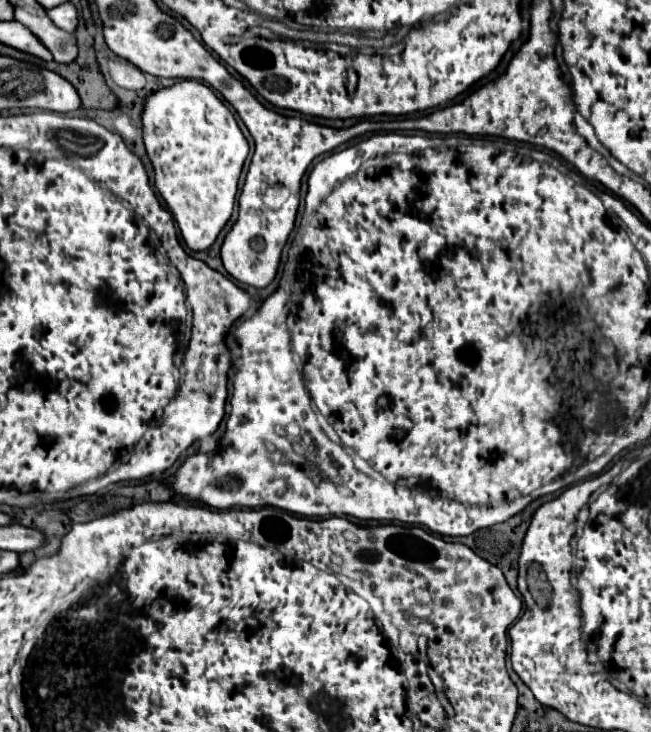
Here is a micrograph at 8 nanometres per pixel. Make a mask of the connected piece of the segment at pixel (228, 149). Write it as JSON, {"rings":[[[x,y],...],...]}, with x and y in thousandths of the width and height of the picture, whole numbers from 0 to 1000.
{"rings":[[[280,109],[227,131],[218,169],[221,197],[240,232],[237,254],[264,290],[283,331],[295,342],[323,339],[356,295],[366,243],[381,213],[381,194],[359,156],[320,117]]]}

